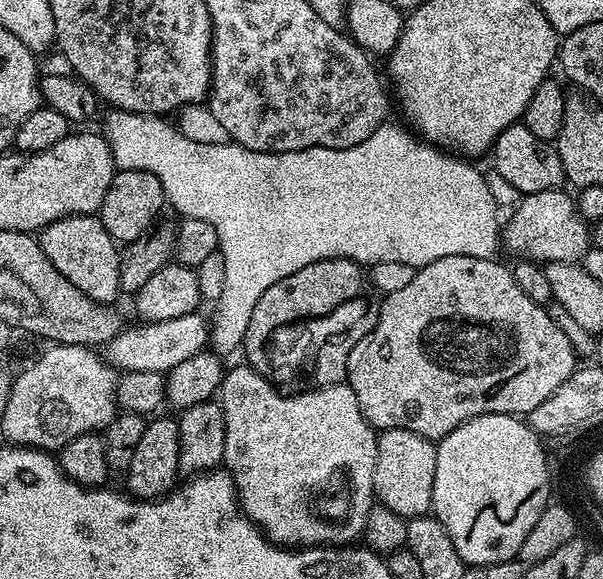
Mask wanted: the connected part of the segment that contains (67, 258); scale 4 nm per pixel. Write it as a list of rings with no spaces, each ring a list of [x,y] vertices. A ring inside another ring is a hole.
[[[71,214],[69,218],[59,218],[39,231],[38,241],[50,264],[54,264],[54,268],[74,284],[74,288],[86,292],[90,300],[112,304],[117,301],[116,297],[121,297],[122,254],[118,243],[108,235],[96,214]]]

